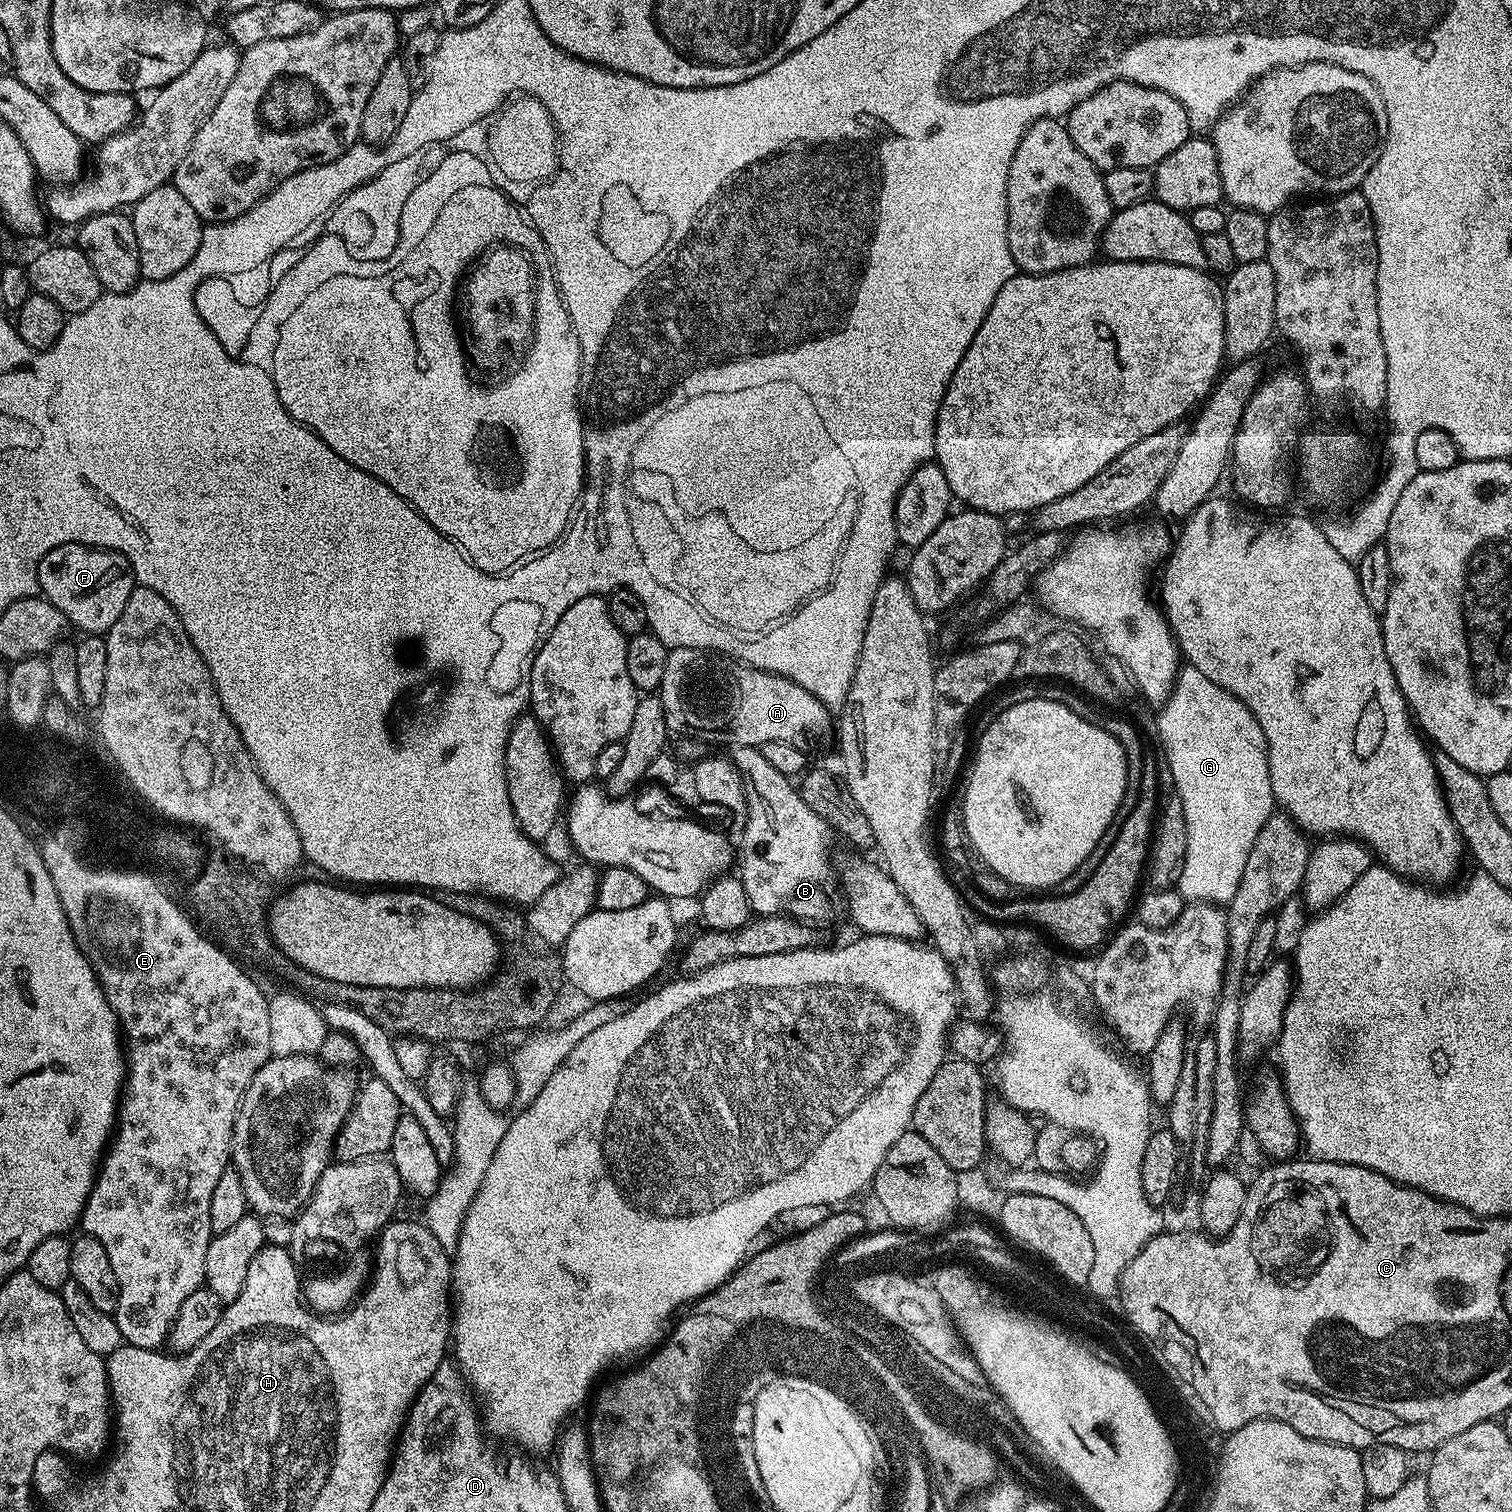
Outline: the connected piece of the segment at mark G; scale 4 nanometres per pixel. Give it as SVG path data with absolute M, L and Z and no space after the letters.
M1191 666L1181 667L1176 685L1168 695L1168 701L1159 709L1156 728L1160 731L1160 744L1168 759L1168 772L1176 783L1175 795L1182 802L1186 814L1186 866L1182 866L1182 878L1178 891L1185 901L1226 906L1242 882L1242 870L1246 870L1246 857L1258 830L1269 820L1274 811L1268 743L1262 734L1262 726L1250 714L1250 710L1234 694L1222 690L1202 670Z

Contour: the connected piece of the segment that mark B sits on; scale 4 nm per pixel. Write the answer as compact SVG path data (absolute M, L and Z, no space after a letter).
M741 744L735 745L731 749L730 752L730 758L736 763L738 766L738 770L743 774L744 776L744 793L748 796L748 826L746 829L746 834L741 835L739 837L740 840L740 848L738 844L738 868L740 864L740 869L738 869L738 875L740 878L740 881L742 882L742 886L746 890L746 898L748 899L748 906L749 909L753 913L755 913L756 916L790 916L793 920L799 920L806 924L811 924L813 926L821 926L820 924L824 924L827 922L828 919L832 916L832 891L837 891L838 888L838 876L837 873L834 871L834 864L832 868L832 840L834 841L833 833L830 831L828 824L822 819L818 818L818 814L814 814L814 810L810 810L810 806L806 806L806 802L802 802L802 798L800 797L800 790L799 787L789 777L783 776L782 774L778 774L778 770L774 770L774 766L770 766L770 762L766 762L766 758L762 758L762 754L760 753L759 748L751 748L750 746L742 746Z

